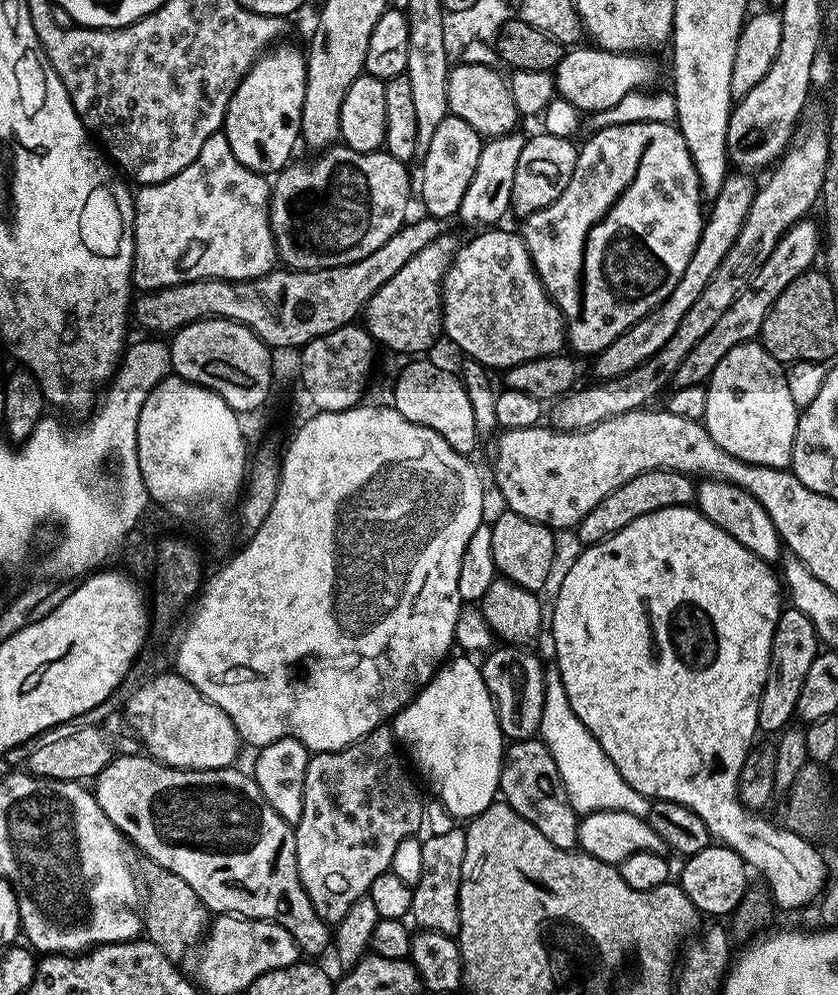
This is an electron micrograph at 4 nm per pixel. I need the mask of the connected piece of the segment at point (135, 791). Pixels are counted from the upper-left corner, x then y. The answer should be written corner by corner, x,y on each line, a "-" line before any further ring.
147,754
135,756
117,755
94,778
94,784
96,784
94,795
98,806
102,806
106,818
110,818
110,822
114,827
131,843
133,840
148,855
147,859
151,863
158,865
159,868
170,870
170,874
178,874
178,878
182,878
182,882
186,882
186,886
190,886
190,890
194,890
194,894
198,894
198,898
204,903
209,913
245,916
247,920
272,920
275,924
282,925
292,935
301,953
308,955
309,952
310,955
316,956
324,947
326,949
329,947
330,926
320,917
318,910
314,910
314,906
300,881
298,862
296,861
296,833
293,825
288,824
282,818
278,818
278,814
274,814
274,810
270,807
270,802
266,802
266,798
262,798
255,780
252,779
247,771
239,772
238,769
239,767
236,766
219,768
218,770
171,768
165,764
158,763
157,760
152,759

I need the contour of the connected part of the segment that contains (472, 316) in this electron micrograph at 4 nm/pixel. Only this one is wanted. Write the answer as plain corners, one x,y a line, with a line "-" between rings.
496,226
491,230
480,230
473,240
465,244
463,241
457,247
452,264
444,275
444,283
440,286
440,303
444,309
443,335
449,336
465,352
465,357
478,361
488,370
507,370
539,356
555,356
566,344
564,315
549,298
536,267
532,265
523,235
516,233
515,236
502,229

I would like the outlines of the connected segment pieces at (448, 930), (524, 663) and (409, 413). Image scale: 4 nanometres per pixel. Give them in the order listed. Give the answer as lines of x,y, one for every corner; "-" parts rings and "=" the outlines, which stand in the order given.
455,826
446,834
428,834
423,837
422,841
422,874
412,890
410,920
417,924
415,926
417,929
455,937
460,930
460,879
462,878
462,858
466,858
464,828
=
496,646
483,657
480,664
480,676
486,682
486,690
496,708
496,717
500,723
500,730
512,742
533,739
539,733
540,723
542,722
544,673
546,668
545,665
540,665
540,660
534,653
528,651
532,650
524,646
=
412,358
408,365
396,376
396,385
392,388
391,403
410,422
418,426
426,426
434,430
442,437
449,446
456,452
472,454
478,444
478,437
475,430
474,410
471,409
470,400
464,389
461,377
454,371
447,372
444,368
439,368
436,364
431,364
428,358

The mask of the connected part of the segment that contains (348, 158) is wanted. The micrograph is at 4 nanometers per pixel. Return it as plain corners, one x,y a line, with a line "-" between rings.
343,146
326,148
313,156
313,160
297,159
275,173
268,198
268,225
279,263
297,272
346,266
374,254
382,242
404,227
408,212
405,161
394,159
386,150
359,152

